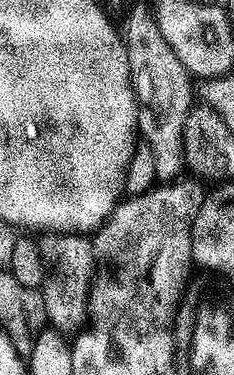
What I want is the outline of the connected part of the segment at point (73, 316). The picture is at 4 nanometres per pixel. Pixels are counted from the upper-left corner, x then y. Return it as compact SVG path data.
M44 232L38 238L41 259L45 259L47 280L41 290L47 320L60 331L75 331L87 320L87 297L91 293L91 278L95 272L95 256L91 237L81 233Z

